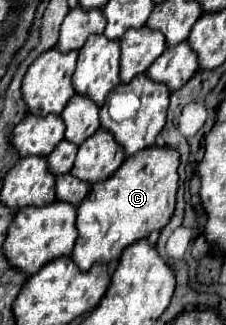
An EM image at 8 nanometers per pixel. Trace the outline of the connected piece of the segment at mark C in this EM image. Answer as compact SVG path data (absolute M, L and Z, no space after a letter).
M149 147L127 157L113 177L89 189L89 195L77 207L79 237L71 253L71 259L81 271L89 271L95 263L109 265L119 261L125 247L149 237L153 231L161 231L169 223L175 209L177 167L179 159L173 151L167 147Z

